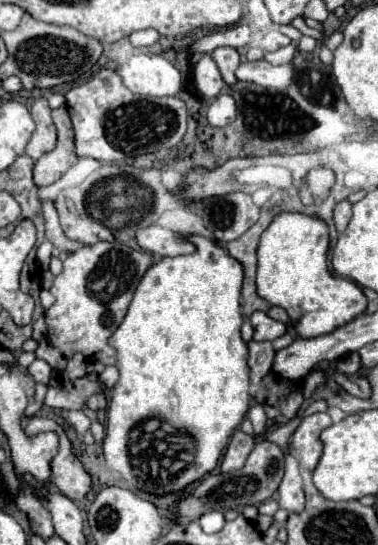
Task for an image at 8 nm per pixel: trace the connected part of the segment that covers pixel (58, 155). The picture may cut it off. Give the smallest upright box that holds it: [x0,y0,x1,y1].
[33,108,77,186]

